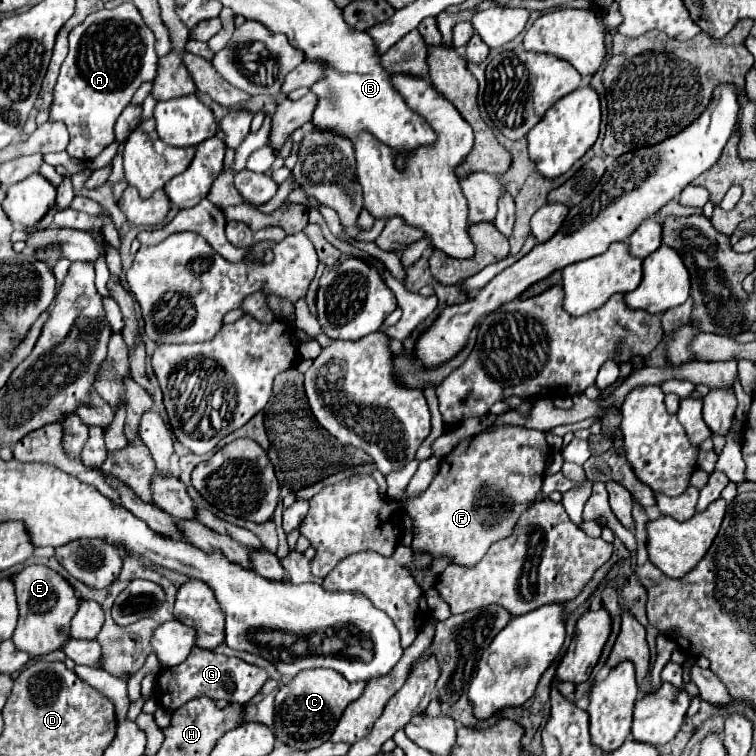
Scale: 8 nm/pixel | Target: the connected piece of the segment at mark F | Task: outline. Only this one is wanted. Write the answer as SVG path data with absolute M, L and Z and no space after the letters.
M501 426L493 432L463 440L441 460L437 476L419 496L411 498L405 493L418 468L417 459L399 472L389 474L389 498L405 504L413 520L413 554L429 554L431 560L447 558L449 564L467 568L475 566L491 544L511 536L519 516L535 502L549 452L551 448L543 432L521 426Z

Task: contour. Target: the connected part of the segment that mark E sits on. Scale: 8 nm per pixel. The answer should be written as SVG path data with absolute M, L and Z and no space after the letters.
M27 566L13 578L13 582L19 602L19 622L13 634L15 646L31 656L43 656L63 648L69 638L71 618L79 606L79 598L71 584L47 566Z

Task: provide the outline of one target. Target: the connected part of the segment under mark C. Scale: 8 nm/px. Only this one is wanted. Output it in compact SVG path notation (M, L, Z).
M317 668L303 670L293 680L283 684L275 696L275 736L283 744L297 750L313 750L327 742L347 708L353 700L363 694L365 682L347 682L339 672Z

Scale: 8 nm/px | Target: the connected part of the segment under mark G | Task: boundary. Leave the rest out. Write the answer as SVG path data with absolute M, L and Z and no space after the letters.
M195 646L183 664L179 664L175 668L165 668L165 672L159 674L157 684L155 684L155 698L167 710L177 710L185 702L199 698L199 696L209 696L211 700L247 704L263 688L263 684L267 680L269 680L267 672L259 666L253 666L239 658L229 658L229 656L215 654L215 652Z

